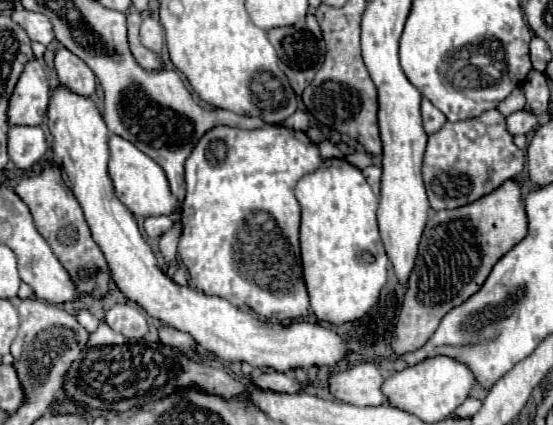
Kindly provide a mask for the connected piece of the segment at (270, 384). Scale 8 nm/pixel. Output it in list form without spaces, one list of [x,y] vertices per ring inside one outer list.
[[[273,371],[273,373],[261,373],[259,377],[251,378],[251,381],[257,385],[257,387],[265,389],[265,391],[290,394],[300,392],[301,388],[299,387],[299,383],[293,378],[291,381],[289,381],[289,379],[291,378],[284,373]]]

